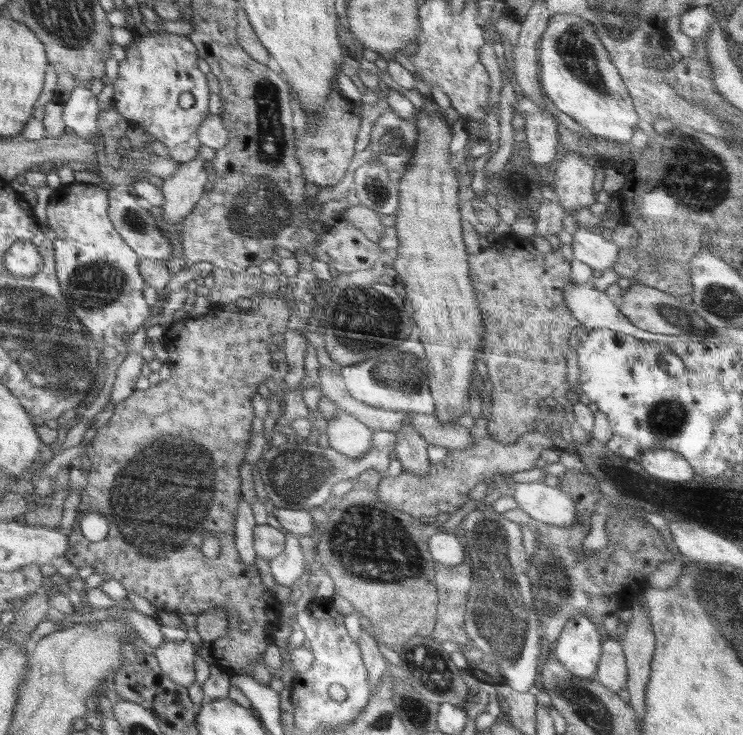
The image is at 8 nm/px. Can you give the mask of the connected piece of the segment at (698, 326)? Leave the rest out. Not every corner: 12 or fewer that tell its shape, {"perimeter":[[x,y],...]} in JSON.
{"perimeter":[[635,284],[619,312],[654,334],[708,337],[718,326],[680,297]]}

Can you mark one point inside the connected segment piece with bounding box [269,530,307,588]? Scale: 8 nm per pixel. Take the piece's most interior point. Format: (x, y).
(289, 566)

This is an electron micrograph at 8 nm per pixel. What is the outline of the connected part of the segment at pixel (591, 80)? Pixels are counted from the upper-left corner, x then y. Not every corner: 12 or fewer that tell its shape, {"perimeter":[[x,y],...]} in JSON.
{"perimeter":[[551,16],[545,97],[606,142],[629,144],[632,98],[594,28]]}

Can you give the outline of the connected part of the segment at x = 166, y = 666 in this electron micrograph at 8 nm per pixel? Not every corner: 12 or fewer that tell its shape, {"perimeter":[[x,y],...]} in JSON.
{"perimeter":[[188,639],[152,651],[172,682],[195,682],[195,648]]}

